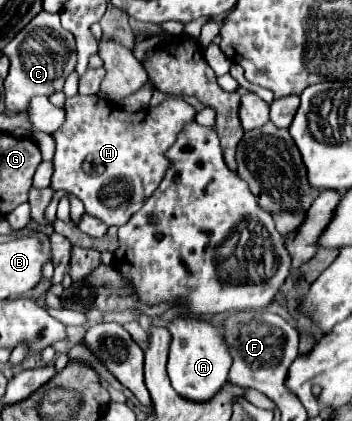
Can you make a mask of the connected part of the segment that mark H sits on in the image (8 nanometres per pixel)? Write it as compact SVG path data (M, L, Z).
M76 95L66 99L66 121L54 131L56 139L56 155L54 155L54 175L50 187L54 191L70 191L74 193L86 207L86 211L100 221L110 225L124 225L132 213L136 213L144 201L154 193L164 177L164 169L168 169L168 159L164 151L176 141L176 133L184 127L184 123L192 121L196 111L184 99L166 99L158 107L148 107L138 113L128 113L114 103L104 103L96 97Z

